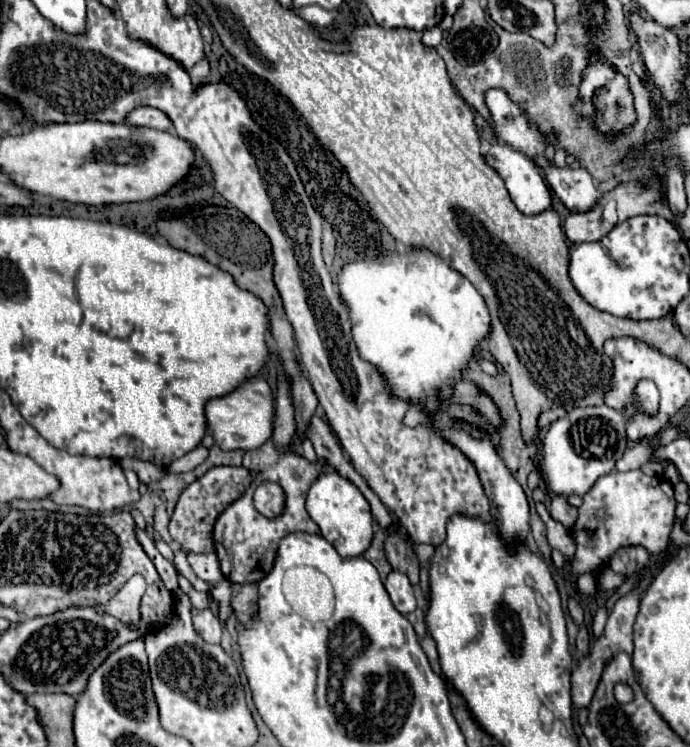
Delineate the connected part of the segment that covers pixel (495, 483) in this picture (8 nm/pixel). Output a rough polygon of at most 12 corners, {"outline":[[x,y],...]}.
{"outline":[[434,425],[476,465],[500,535],[528,539],[528,499],[490,439]]}

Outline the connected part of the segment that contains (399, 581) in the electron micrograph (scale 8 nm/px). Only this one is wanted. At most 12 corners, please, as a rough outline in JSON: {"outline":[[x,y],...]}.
{"outline":[[392,571],[384,581],[402,615],[416,609],[414,589],[404,573]]}

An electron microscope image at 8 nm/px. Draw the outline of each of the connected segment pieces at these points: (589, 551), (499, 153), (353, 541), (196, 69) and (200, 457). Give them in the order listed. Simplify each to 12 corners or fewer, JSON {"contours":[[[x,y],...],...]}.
{"contours":[[[640,469],[582,497],[572,573],[622,547],[666,553],[674,489]],[[494,143],[486,161],[524,215],[550,209],[552,193],[532,159]],[[336,471],[310,487],[306,511],[342,557],[372,541],[364,495]],[[207,56],[189,71],[192,83],[199,87],[209,80]],[[196,447],[168,467],[170,473],[196,469],[206,457],[206,447]]]}

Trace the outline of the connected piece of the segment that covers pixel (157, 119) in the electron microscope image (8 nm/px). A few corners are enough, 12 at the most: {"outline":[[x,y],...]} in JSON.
{"outline":[[136,107],[126,123],[172,131],[172,121],[154,107]]}

